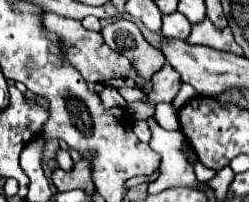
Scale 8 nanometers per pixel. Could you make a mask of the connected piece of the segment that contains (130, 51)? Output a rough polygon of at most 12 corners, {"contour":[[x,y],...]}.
{"contour":[[119,19],[101,29],[113,51],[125,55],[143,79],[165,63],[139,27]]}

